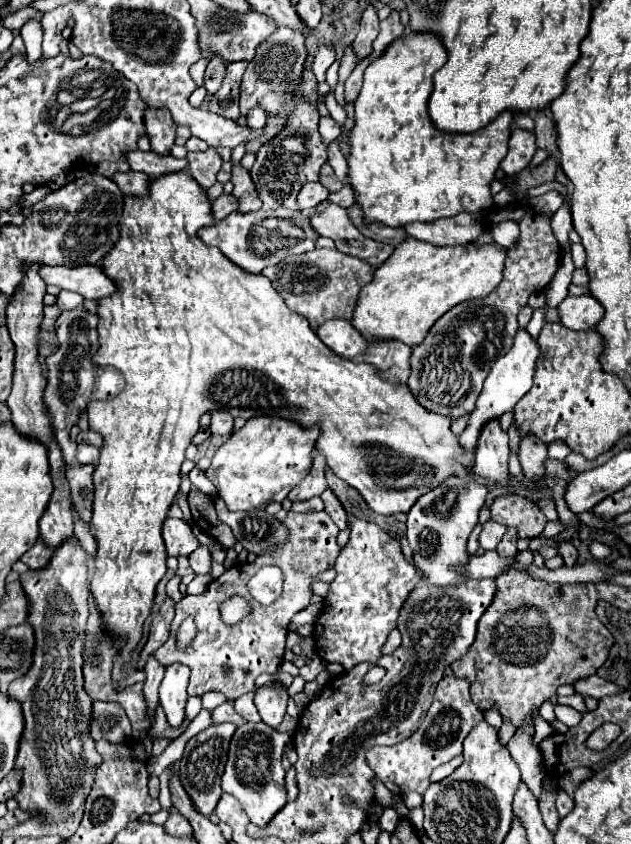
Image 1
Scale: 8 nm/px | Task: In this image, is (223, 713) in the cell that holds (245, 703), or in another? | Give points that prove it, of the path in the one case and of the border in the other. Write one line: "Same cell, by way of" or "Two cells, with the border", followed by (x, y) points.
Two cells, with the border (234, 702), (235, 711), (237, 711), (237, 713), (239, 713), (241, 717), (244, 717), (246, 719), (246, 722)

